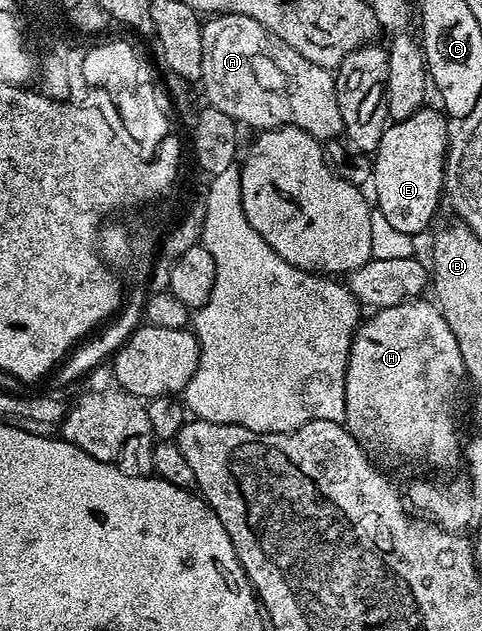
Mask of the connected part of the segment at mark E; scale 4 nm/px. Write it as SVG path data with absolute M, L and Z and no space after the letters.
M422 108L403 122L386 126L383 140L379 140L379 148L372 159L371 189L377 193L376 209L387 216L398 232L414 236L420 236L432 224L447 186L445 157L451 142L445 137L449 134L450 123L440 109L429 109Z

